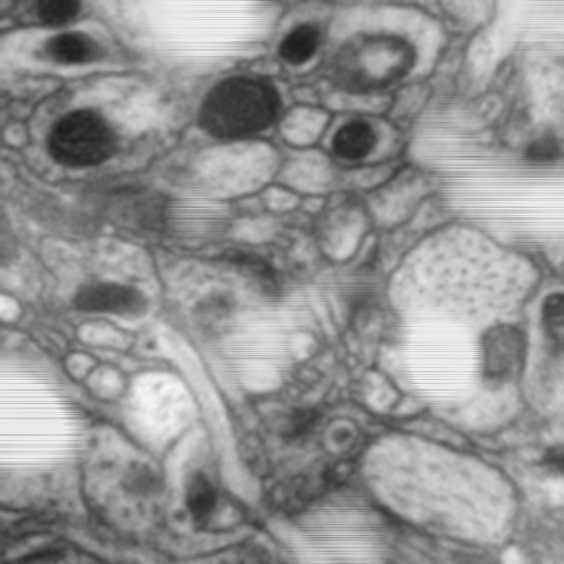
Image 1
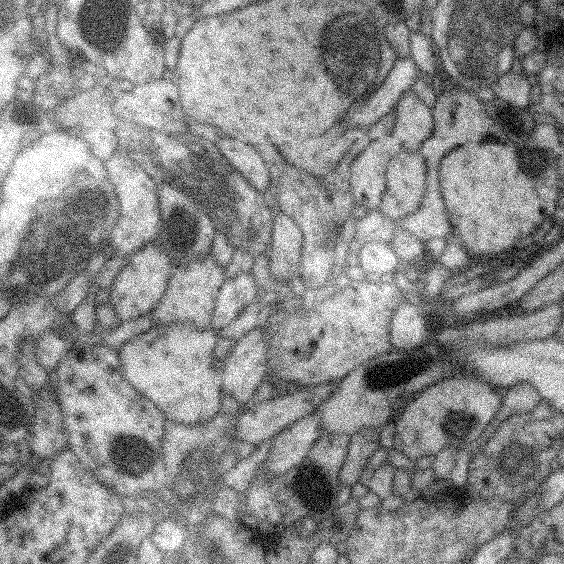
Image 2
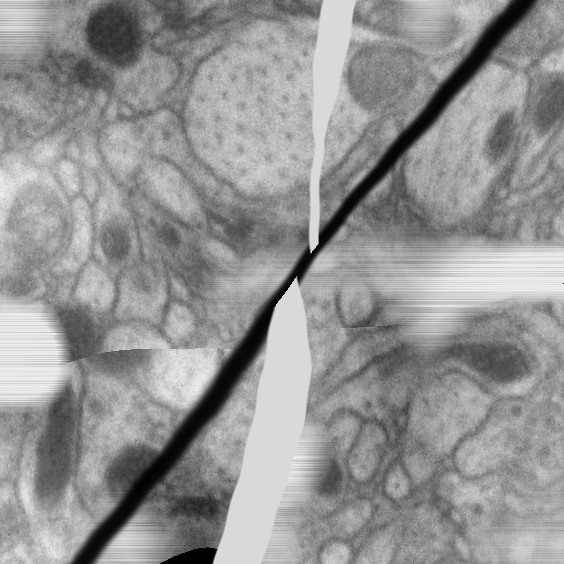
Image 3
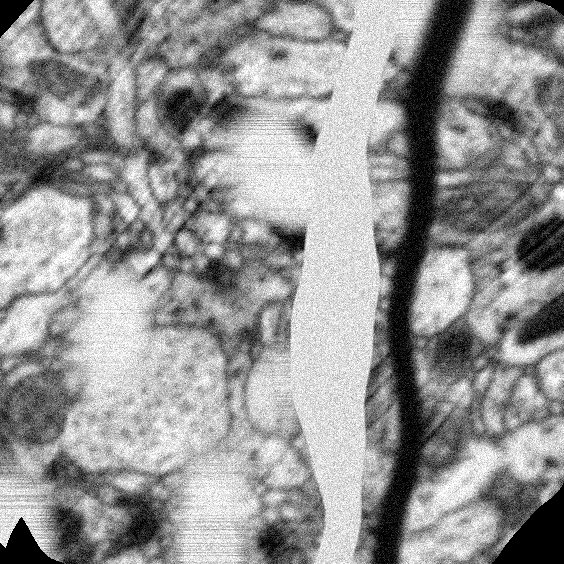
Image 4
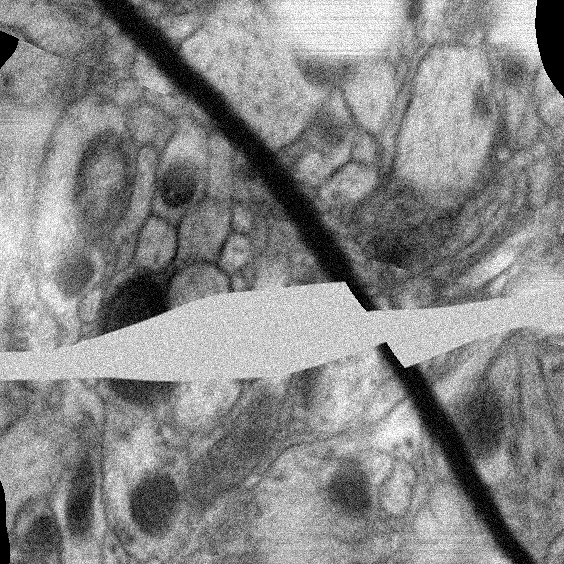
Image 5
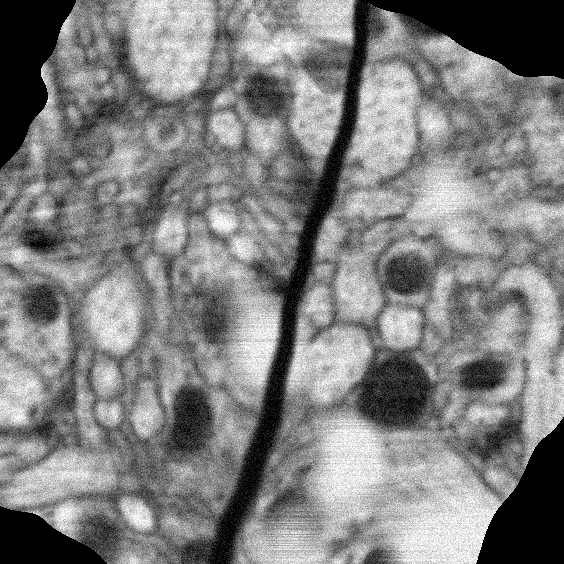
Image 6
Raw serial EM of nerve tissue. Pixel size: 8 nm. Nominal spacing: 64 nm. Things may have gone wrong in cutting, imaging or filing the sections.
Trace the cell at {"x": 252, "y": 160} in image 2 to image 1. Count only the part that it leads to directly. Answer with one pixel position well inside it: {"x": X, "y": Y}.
{"x": 391, "y": 204}

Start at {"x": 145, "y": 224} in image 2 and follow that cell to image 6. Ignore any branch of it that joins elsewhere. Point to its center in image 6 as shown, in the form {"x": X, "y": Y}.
{"x": 437, "y": 314}

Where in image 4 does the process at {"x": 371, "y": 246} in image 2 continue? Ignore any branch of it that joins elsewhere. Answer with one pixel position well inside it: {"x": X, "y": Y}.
{"x": 210, "y": 227}

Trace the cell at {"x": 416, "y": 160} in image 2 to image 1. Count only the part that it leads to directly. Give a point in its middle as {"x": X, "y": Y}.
{"x": 379, "y": 398}

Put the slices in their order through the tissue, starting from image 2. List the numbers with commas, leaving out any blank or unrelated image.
2, 4, 3, 5, 1, 6

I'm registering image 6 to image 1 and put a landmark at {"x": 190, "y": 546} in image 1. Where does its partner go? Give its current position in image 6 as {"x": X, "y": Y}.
{"x": 3, "y": 237}

